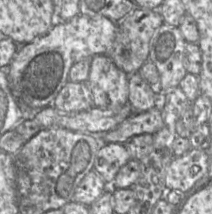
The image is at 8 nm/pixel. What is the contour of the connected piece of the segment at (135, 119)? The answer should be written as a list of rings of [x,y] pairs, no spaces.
[[[153,107],[142,113],[135,113],[115,128],[98,137],[102,143],[125,143],[134,136],[155,134],[163,126],[162,112]]]

